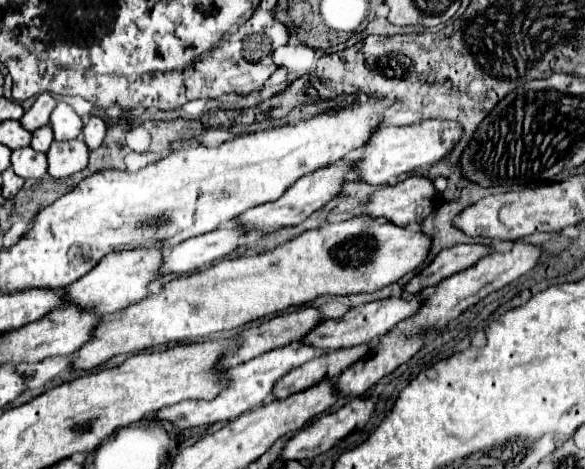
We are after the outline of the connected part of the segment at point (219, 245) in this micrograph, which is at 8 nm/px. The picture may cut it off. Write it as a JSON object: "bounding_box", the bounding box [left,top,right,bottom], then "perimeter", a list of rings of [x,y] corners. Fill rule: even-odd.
{"bounding_box":[158,219,244,278],"perimeter":[[[233,219],[204,236],[188,238],[174,250],[164,252],[164,262],[160,264],[158,274],[162,278],[168,274],[188,274],[202,268],[204,264],[220,260],[222,256],[236,250],[236,240],[240,236],[244,236],[244,229]]]}

